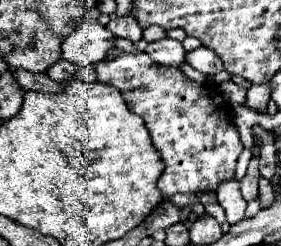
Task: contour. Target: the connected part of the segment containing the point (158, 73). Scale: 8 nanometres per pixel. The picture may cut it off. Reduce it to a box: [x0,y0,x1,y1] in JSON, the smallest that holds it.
[97,50,243,200]

